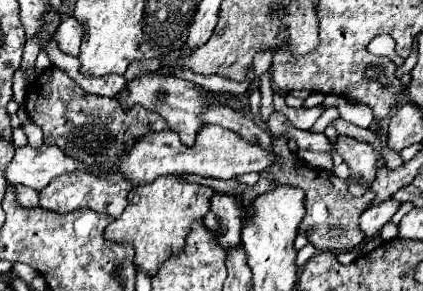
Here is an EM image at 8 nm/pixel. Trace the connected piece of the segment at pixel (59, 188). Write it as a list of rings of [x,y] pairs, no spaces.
[[[78,173],[78,179],[54,179],[46,189],[40,191],[40,207],[66,215],[76,209],[92,209],[98,213],[106,213],[110,217],[118,217],[124,213],[128,201],[126,195],[132,189],[126,177],[118,177],[118,173],[106,173],[106,177],[94,177],[94,173]]]

